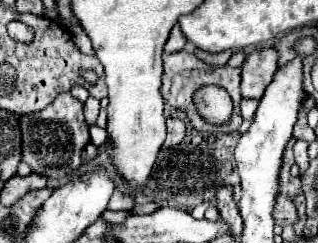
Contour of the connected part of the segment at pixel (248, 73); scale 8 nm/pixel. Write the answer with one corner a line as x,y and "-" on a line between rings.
272,47
258,49
246,55
242,65
242,97
260,99
278,69
278,51

